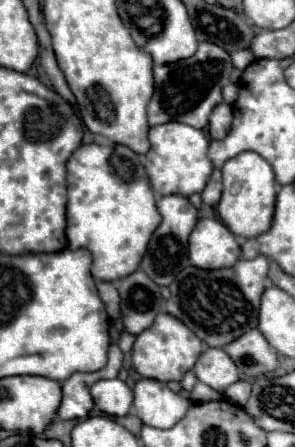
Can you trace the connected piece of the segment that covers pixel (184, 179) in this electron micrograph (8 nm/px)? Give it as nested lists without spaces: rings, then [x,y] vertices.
[[[170,121],[164,125],[150,127],[148,137],[150,151],[146,153],[146,173],[156,193],[190,197],[192,193],[200,193],[206,187],[214,167],[208,159],[210,139],[200,129],[194,129],[178,121]]]

